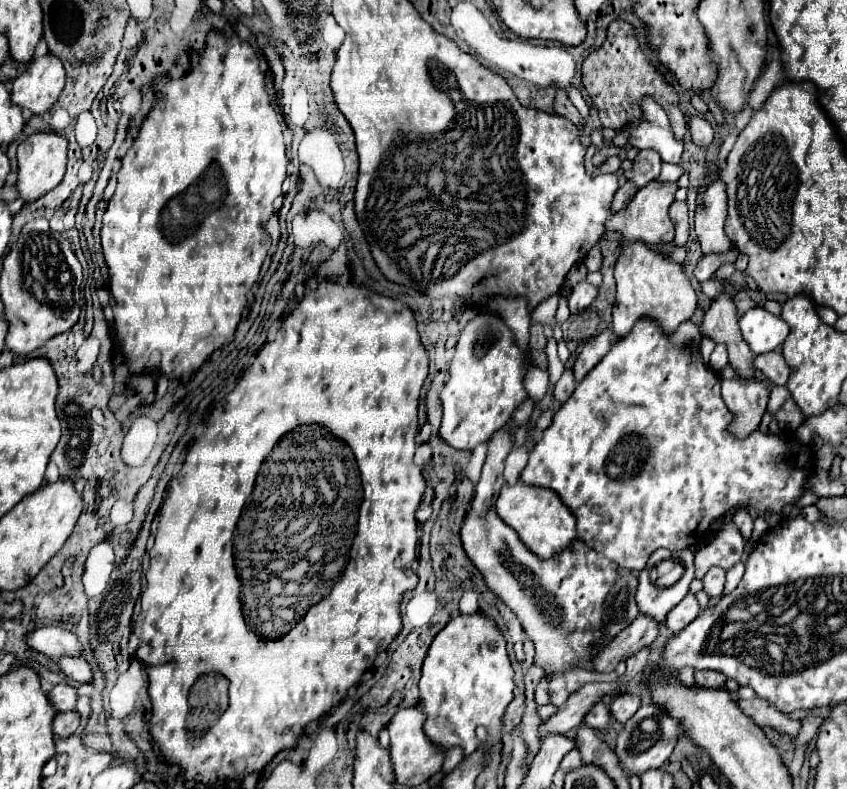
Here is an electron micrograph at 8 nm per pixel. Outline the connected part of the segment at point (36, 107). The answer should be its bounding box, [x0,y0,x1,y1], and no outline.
[10,54,64,114]

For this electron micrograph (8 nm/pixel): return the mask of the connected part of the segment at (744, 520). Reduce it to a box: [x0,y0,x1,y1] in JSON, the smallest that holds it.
[732,512,752,540]

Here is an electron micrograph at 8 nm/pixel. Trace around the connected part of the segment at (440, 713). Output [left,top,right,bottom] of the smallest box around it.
[420,614,514,762]

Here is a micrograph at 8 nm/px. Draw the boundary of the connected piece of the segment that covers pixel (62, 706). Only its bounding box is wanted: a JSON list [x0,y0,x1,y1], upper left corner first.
[48,684,78,712]

